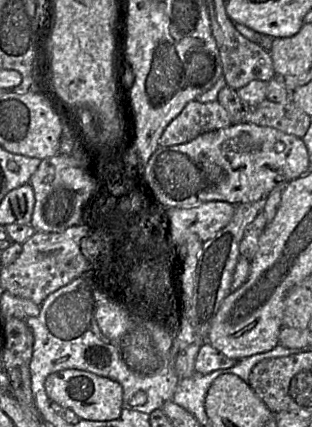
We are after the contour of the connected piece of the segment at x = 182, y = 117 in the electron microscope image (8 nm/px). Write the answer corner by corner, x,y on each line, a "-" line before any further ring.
192,100
168,124
159,144
171,146
186,143
202,133
226,128
231,124
230,115
218,100
206,103

